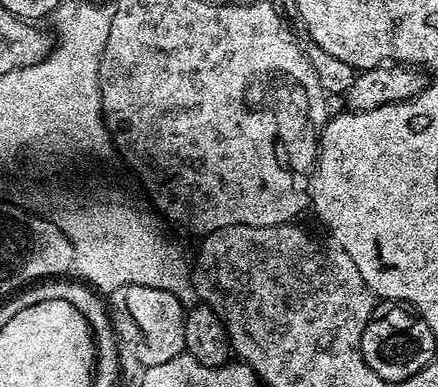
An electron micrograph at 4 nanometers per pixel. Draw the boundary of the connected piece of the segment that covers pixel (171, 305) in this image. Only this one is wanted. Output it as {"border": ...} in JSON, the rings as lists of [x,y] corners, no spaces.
{"border":[[[116,287],[108,293],[108,312],[110,324],[116,330],[119,350],[142,365],[143,370],[156,367],[156,363],[168,363],[168,359],[176,359],[186,353],[184,319],[187,310],[176,295],[156,287]]]}

